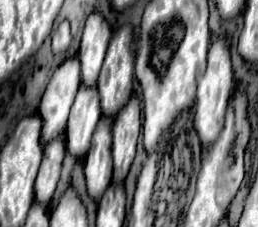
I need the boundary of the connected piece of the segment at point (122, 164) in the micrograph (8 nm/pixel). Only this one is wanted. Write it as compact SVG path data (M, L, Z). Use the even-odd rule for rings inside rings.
M133 96L133 100L129 100L129 104L125 106L125 112L121 112L121 116L117 116L117 120L113 122L111 150L115 162L115 170L113 170L115 184L123 184L129 174L129 168L135 160L139 134L141 134L141 108L139 108L139 100Z

